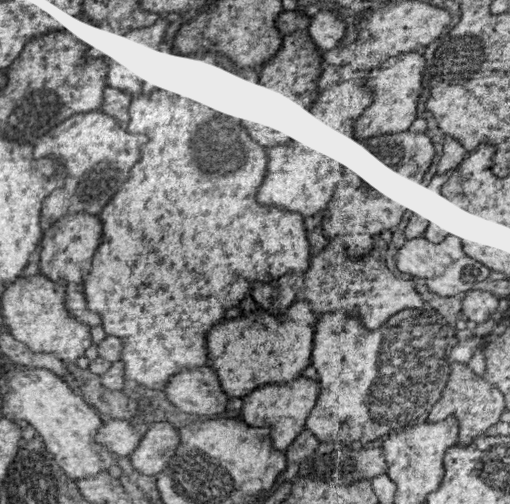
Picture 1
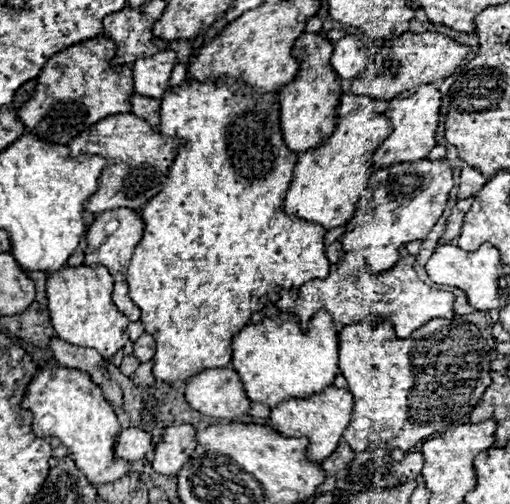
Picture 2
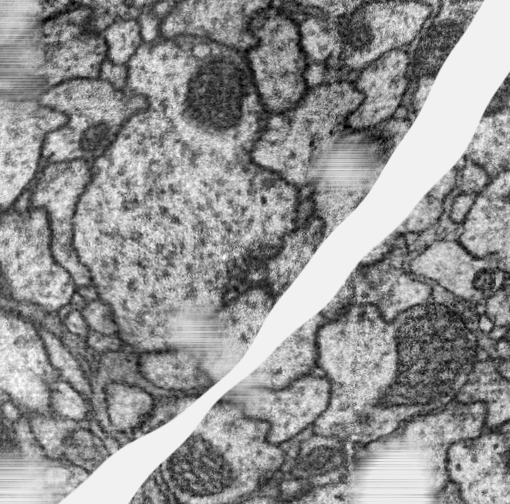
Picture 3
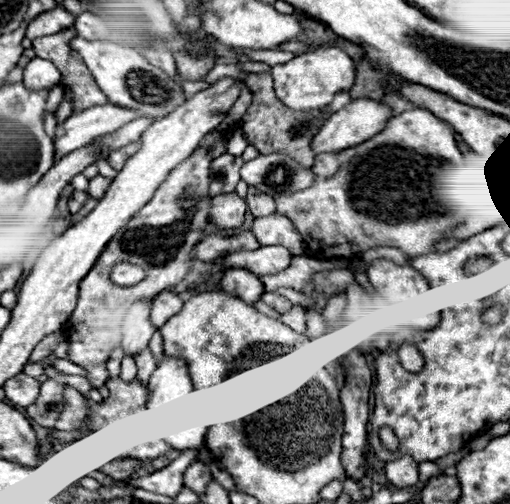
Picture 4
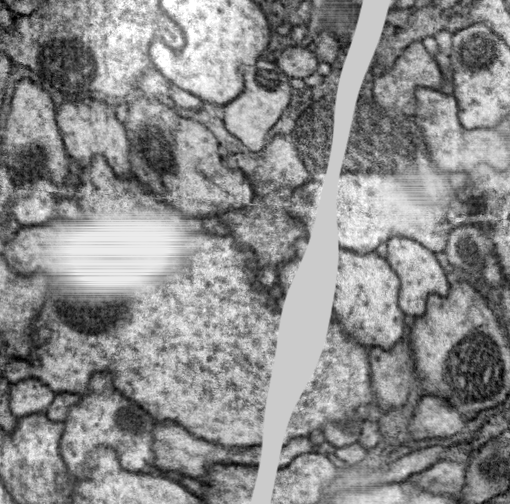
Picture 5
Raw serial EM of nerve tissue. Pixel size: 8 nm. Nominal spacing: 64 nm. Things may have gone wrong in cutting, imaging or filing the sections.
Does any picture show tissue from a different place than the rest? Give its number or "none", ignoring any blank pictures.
4

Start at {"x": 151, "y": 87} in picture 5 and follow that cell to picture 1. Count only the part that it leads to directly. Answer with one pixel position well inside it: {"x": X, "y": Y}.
{"x": 453, "y": 154}

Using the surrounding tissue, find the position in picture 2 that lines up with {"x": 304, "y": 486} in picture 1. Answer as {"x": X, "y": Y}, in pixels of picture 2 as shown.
{"x": 345, "y": 497}

